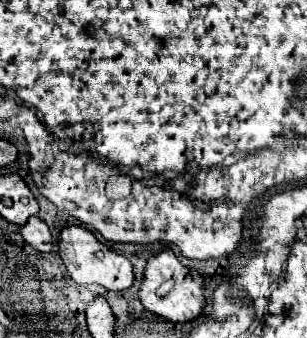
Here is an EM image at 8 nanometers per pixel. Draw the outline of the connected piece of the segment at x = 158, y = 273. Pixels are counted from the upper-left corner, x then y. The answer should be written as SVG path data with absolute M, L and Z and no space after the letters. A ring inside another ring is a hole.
M165 248L163 252L159 252L157 256L147 260L145 276L143 276L143 282L141 282L141 288L139 288L139 300L149 312L153 312L153 314L157 314L165 320L171 320L171 322L195 320L201 314L203 306L205 306L203 276L195 270L185 268L177 260L177 256L169 248ZM165 282L171 282L171 288L169 288L169 292L161 294L161 288L163 288Z

